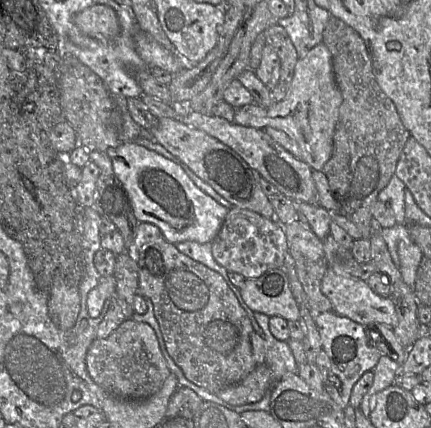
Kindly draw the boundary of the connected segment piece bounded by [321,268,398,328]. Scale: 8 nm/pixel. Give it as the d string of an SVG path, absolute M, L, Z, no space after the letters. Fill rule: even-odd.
M328 268L321 281L323 294L331 301L333 311L361 325L380 323L395 328L398 324L395 301L391 297L376 294L367 282L353 276L344 276Z

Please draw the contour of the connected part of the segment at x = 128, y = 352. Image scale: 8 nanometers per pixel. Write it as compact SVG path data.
M125 320L106 338L96 338L86 354L86 368L92 380L108 395L142 400L156 394L170 375L153 328L144 322Z

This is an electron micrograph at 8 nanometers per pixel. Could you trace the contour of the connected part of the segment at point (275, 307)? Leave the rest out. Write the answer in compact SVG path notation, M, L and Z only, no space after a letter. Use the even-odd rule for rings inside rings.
M282 268L268 270L257 278L248 278L240 288L247 306L254 312L279 316L287 321L300 319L300 308Z

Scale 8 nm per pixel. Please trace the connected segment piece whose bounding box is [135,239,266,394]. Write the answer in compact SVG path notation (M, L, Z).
M156 239L152 242L144 244L139 250L137 250L135 255L139 273L138 293L141 294L145 299L149 299L152 302L154 315L159 323L167 352L176 365L182 370L187 380L196 386L207 390L211 394L217 394L222 389L239 383L257 366L265 363L266 343L264 338L258 335L258 333L254 330L246 311L241 307L237 297L228 287L224 278L219 273L202 264L201 262L198 262L181 253L176 248L175 244L170 243L165 239Z

